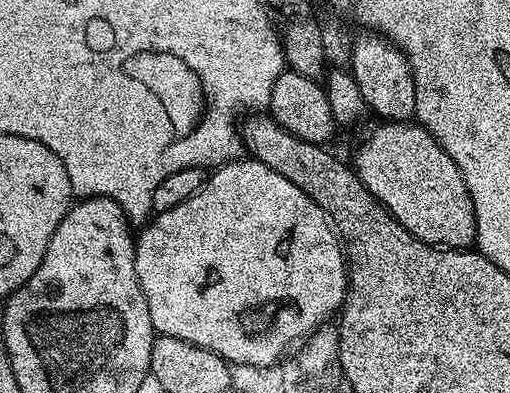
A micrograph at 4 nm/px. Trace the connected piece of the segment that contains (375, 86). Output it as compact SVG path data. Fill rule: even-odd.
M362 32L359 38L357 35L348 69L354 75L356 84L360 84L360 96L364 96L367 107L373 113L375 110L379 114L379 119L387 122L408 122L414 118L414 77L406 55L389 38L377 32Z

